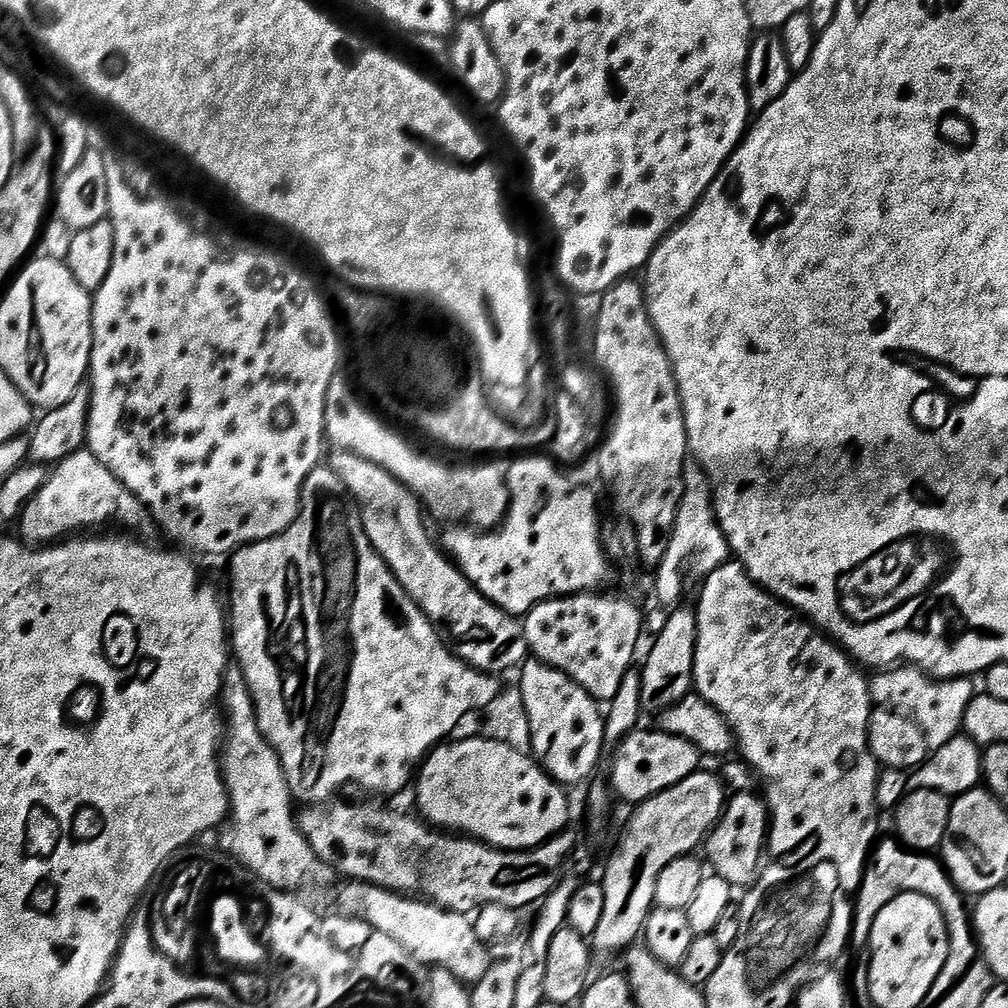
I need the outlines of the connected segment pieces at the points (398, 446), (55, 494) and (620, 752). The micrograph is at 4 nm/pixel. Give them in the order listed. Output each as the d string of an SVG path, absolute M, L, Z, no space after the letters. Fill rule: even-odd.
M338 374L330 382L326 390L326 406L324 407L324 430L329 441L336 443L337 449L353 452L378 466L382 466L394 478L398 478L420 499L421 505L429 513L432 512L444 522L467 522L480 530L491 530L503 521L508 514L508 479L507 467L500 464L480 464L477 468L455 468L452 464L443 464L440 460L431 460L423 456L412 444L407 444L392 428L387 428L387 423L377 422L366 410L363 399L358 395L347 375Z
M87 450L70 454L49 471L48 481L42 486L42 490L38 490L38 494L34 498L30 498L27 506L20 511L19 524L19 539L32 546L55 544L73 534L99 529L96 528L99 524L117 524L120 527L117 529L127 530L132 534L144 534L140 532L148 532L154 528L154 521L145 504L130 490L126 490L123 482L106 466L102 466L102 462L98 462L98 458L93 452Z
M659 730L631 732L615 745L614 752L616 757L612 760L611 791L617 797L620 795L622 799L629 800L632 806L654 798L654 794L682 782L682 778L690 778L690 774L702 768L702 753L695 744Z

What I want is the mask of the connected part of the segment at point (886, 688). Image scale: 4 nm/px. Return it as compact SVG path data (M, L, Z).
M893 666L877 671L870 680L873 705L887 708L915 721L932 750L944 747L962 732L966 706L970 706L974 695L972 684L973 681L968 678L937 680L927 672L911 666Z

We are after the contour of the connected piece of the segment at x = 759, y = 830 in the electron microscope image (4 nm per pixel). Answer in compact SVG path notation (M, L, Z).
M755 791L738 792L727 797L724 813L719 823L708 833L706 849L707 863L712 863L711 871L715 875L726 878L733 889L744 890L755 884L757 875L766 856L770 813L763 799L756 797Z

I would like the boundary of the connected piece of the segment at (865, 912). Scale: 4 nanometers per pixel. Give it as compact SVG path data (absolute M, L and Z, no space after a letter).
M881 839L873 847L867 864L864 866L864 876L860 880L860 891L854 897L854 915L852 918L851 947L867 949L868 935L874 926L874 918L894 898L902 894L922 894L930 898L942 910L942 918L946 922L948 931L948 957L946 966L942 966L942 974L934 982L928 1000L935 1002L941 1000L958 981L970 970L970 966L978 960L978 941L974 931L974 920L970 915L970 908L964 905L965 897L956 883L948 875L948 869L935 855L917 852L900 843L899 839Z

